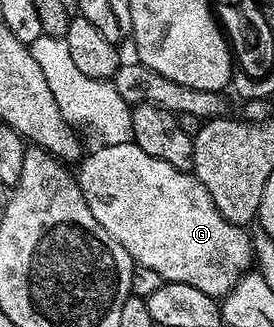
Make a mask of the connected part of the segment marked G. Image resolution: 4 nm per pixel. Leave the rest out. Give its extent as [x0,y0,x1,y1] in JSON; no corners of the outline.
[76,143,256,298]

